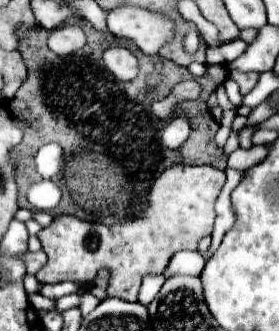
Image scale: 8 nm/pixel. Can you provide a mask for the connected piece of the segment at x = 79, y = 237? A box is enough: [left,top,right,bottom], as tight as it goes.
[36,166,226,302]

